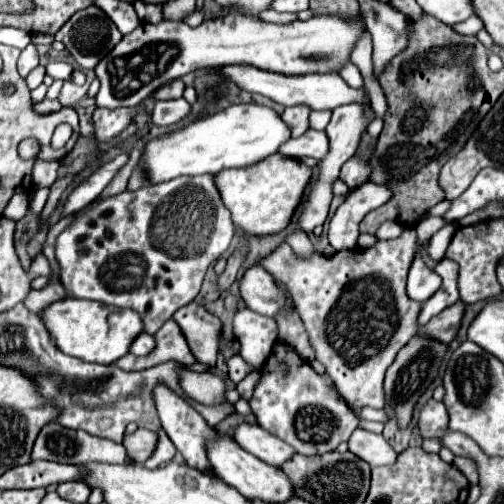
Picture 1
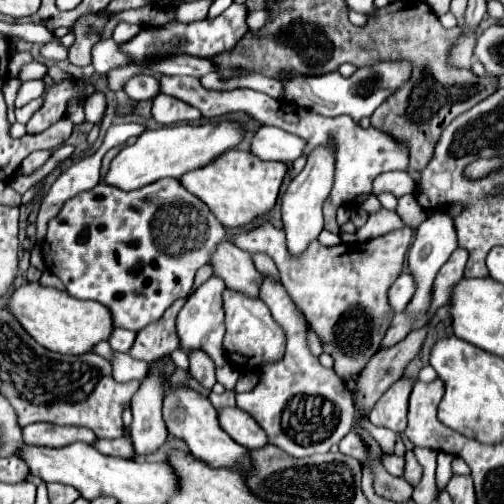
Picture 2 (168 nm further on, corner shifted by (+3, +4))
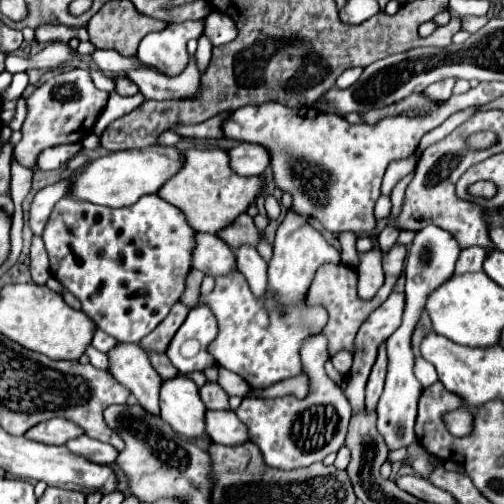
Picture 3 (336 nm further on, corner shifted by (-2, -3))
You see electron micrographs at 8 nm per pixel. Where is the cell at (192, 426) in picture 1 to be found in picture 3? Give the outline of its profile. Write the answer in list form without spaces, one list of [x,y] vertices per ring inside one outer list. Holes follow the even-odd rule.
[[[88,347],[86,355],[90,357],[90,363],[92,363],[96,369],[110,371],[110,363],[108,363],[108,355],[106,355],[106,353],[102,353],[102,351],[96,351],[96,347]]]

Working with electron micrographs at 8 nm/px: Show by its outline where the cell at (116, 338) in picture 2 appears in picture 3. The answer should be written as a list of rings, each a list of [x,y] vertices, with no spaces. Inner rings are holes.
[[[96,329],[96,333],[94,333],[94,339],[92,339],[92,345],[94,345],[98,351],[104,351],[104,353],[108,353],[110,349],[114,349],[114,347],[118,345],[118,341],[116,341],[114,337],[106,335],[104,331]]]

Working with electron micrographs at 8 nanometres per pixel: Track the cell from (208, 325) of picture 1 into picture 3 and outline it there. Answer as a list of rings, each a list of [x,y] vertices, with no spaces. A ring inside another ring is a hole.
[[[206,381],[200,387],[200,397],[208,409],[230,409],[228,407],[228,393],[218,383]]]

